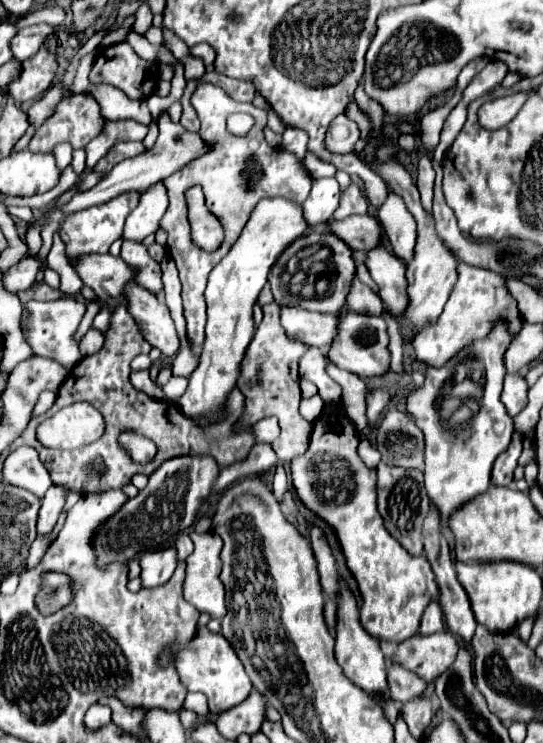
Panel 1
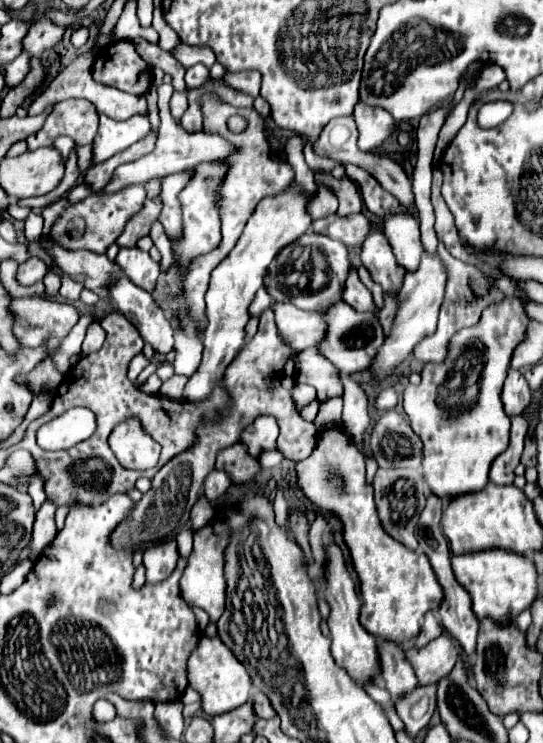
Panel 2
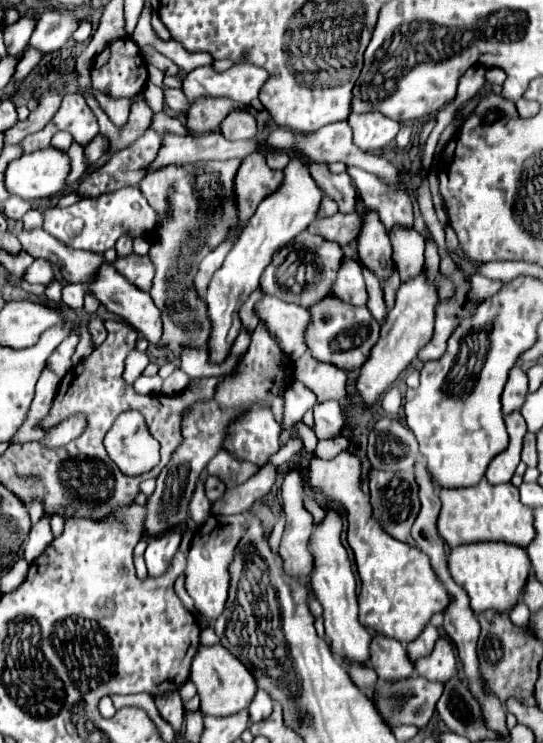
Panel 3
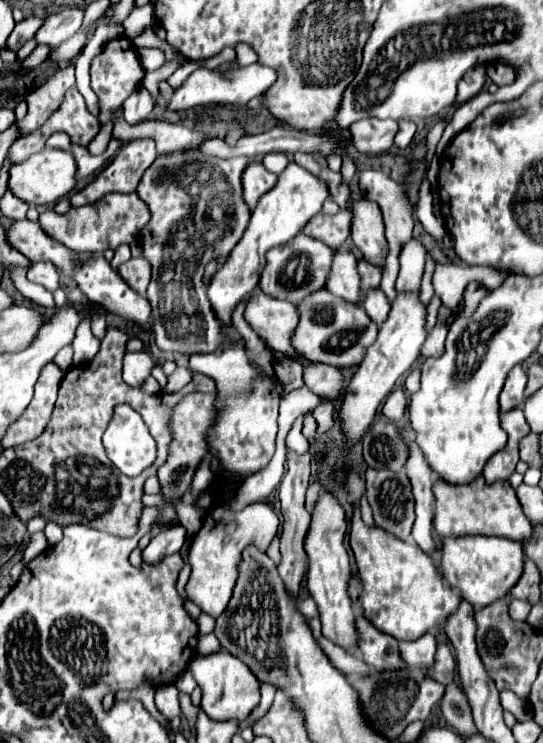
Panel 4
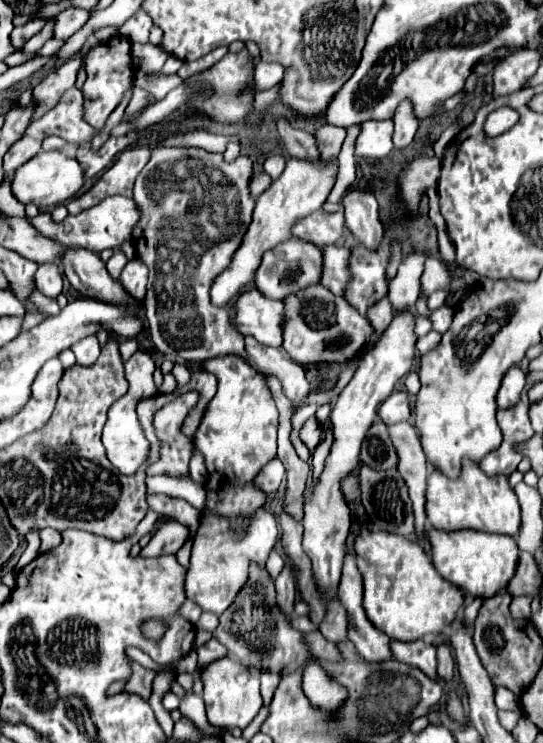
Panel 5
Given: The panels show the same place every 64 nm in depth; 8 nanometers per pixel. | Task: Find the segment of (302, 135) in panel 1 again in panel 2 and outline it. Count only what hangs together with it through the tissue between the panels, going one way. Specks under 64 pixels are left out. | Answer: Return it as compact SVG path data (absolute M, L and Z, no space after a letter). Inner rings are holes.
M290 138L286 142L286 154L288 154L290 168L294 170L292 186L274 198L260 200L240 240L236 242L232 252L212 272L210 288L206 292L208 326L204 330L204 356L202 356L202 364L198 372L190 376L184 388L186 400L208 398L212 392L212 386L222 382L222 374L226 366L234 360L234 356L244 346L244 326L250 320L246 308L250 306L256 290L262 286L262 278L268 270L268 264L286 244L292 244L294 240L298 240L312 224L312 218L308 214L308 200L314 196L316 184L314 184L314 172L304 162L300 138Z

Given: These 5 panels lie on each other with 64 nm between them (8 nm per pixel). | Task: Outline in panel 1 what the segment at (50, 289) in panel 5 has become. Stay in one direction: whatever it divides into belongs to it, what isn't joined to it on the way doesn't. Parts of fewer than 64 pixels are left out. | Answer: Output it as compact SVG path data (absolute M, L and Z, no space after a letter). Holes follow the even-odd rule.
M26 256L16 266L12 266L8 272L4 272L4 286L14 294L18 290L26 290L36 282L40 268L42 264L34 256Z

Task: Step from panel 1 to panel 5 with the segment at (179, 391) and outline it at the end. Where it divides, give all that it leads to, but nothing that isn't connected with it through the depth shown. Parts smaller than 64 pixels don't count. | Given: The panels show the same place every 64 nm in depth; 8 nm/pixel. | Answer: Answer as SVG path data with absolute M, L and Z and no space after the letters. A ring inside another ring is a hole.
M176 362L172 374L174 374L176 380L178 380L178 388L182 388L182 386L190 380L190 370L188 370L188 366L186 366L184 362Z

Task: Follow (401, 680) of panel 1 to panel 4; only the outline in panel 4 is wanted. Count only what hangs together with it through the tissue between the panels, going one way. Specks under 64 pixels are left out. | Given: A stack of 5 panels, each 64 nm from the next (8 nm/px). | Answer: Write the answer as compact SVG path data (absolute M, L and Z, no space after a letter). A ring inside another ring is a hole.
M352 574L350 582L348 582L348 596L352 600L352 608L356 614L358 648L362 650L364 662L374 666L376 670L406 668L406 664L400 660L400 654L398 654L398 642L392 636L372 628L372 624L364 618L362 606L358 602L358 592L360 592L360 578L356 574Z

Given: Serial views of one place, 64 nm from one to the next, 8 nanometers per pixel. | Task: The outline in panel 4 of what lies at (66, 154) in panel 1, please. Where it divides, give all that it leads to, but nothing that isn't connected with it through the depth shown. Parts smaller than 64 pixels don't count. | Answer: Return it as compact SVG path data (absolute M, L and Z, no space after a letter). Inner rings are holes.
M57 132L50 136L50 138L46 141L46 145L53 148L68 150L71 145L71 140L67 134Z

